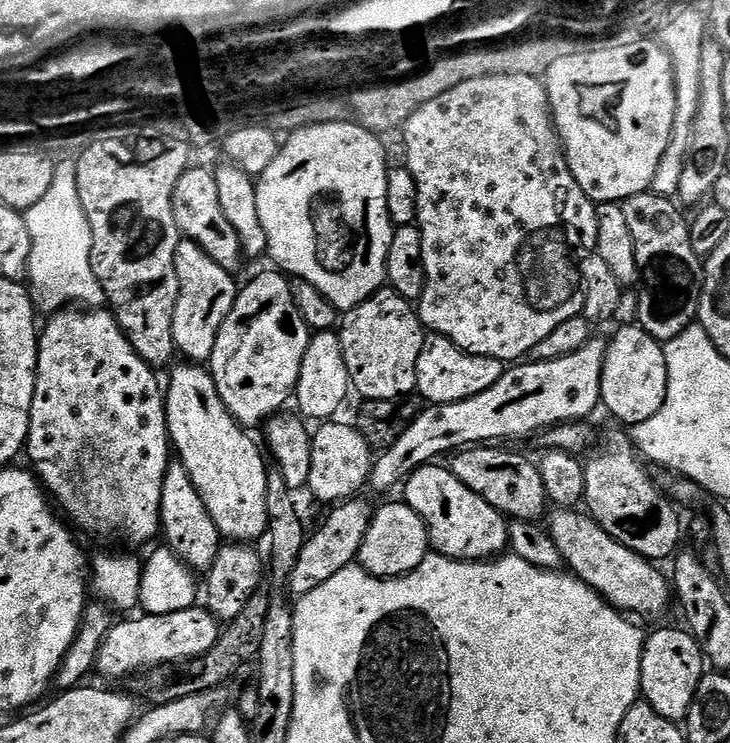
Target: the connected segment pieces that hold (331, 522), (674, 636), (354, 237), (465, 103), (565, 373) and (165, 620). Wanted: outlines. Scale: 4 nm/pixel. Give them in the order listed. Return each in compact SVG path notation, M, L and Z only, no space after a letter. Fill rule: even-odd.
M353 498L337 503L331 509L328 521L309 535L302 546L302 554L298 554L298 562L294 562L292 579L288 581L287 591L293 592L293 597L299 598L310 594L310 590L318 590L322 582L330 582L338 570L353 567L354 561L360 555L362 538L366 538L366 530L372 521L373 505L368 505L361 498Z
M660 628L649 635L644 642L642 670L640 671L640 690L643 699L662 718L684 722L696 697L700 679L706 674L704 649L691 632L680 628Z
M317 122L309 124L306 128L299 128L297 132L291 133L283 141L280 153L266 166L266 170L259 173L255 181L256 194L258 196L258 222L262 222L262 230L266 234L268 243L267 255L281 273L297 280L310 282L310 286L318 286L326 299L336 307L337 310L347 310L358 306L366 298L370 298L375 292L380 291L386 284L386 254L390 250L394 225L388 207L386 206L386 182L388 181L388 170L390 161L384 153L384 144L379 135L370 132L359 122L352 124L340 124L341 122Z
M502 74L474 78L425 105L403 124L404 152L408 155L406 166L414 174L418 186L418 214L416 224L422 234L422 262L424 263L424 289L418 301L420 323L429 333L445 336L462 350L486 358L498 358L505 362L516 362L527 357L529 350L538 346L550 330L562 326L566 318L581 315L584 298L584 279L572 244L591 245L598 234L596 204L574 178L560 142L560 133L552 122L552 110L548 107L548 89L539 76L526 74Z
M593 338L574 350L574 354L566 354L566 358L554 358L554 362L520 362L509 367L490 390L482 390L474 398L421 407L414 422L406 426L406 434L373 459L367 487L376 492L399 489L414 470L439 461L439 456L447 457L462 448L489 442L512 442L508 440L540 434L557 424L587 421L588 415L601 407L602 366L607 349L603 339Z
M204 606L178 610L174 614L140 614L137 620L117 619L106 638L102 638L102 650L98 650L95 671L101 672L108 680L118 680L122 676L135 677L160 664L193 660L206 654L206 650L218 642L221 631L221 621L211 616Z

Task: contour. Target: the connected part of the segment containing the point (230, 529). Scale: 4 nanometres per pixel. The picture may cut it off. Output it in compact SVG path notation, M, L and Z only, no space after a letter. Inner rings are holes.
M180 362L171 372L172 377L166 380L164 398L171 447L175 455L176 452L180 455L177 456L179 463L186 466L190 482L194 482L194 490L198 490L202 502L206 502L206 510L210 510L210 518L214 518L214 526L218 526L221 537L228 542L256 542L252 540L263 537L268 530L266 478L269 465L264 464L265 453L262 448L260 453L259 446L248 437L251 435L232 417L230 410L226 410L207 367L197 366L192 362Z

